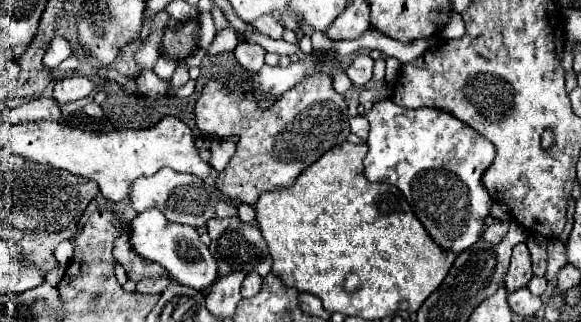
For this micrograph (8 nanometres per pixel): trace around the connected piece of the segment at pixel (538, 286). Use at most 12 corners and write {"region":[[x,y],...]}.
{"region":[[533,276],[527,288],[533,296],[545,296],[547,280]]}

